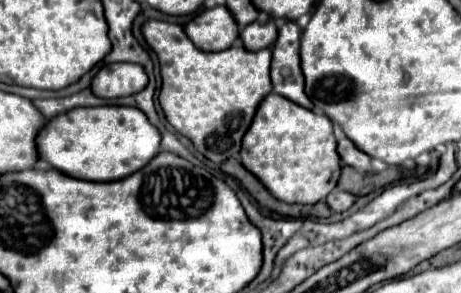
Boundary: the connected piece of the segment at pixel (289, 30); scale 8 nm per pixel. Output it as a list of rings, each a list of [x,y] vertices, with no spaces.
[[[285,22],[279,28],[279,36],[273,44],[273,60],[271,60],[273,92],[305,108],[313,108],[311,100],[303,90],[305,78],[299,66],[299,38],[301,38],[301,28],[295,22]]]

